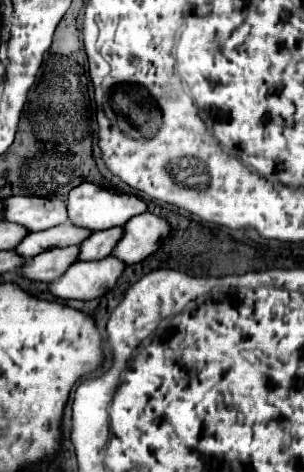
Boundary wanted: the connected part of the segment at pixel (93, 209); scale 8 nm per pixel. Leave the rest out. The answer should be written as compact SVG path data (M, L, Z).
M82 183L76 189L72 189L68 193L66 205L68 205L70 223L80 225L80 227L88 227L92 231L102 231L102 229L110 229L116 225L124 225L124 221L130 221L130 217L136 217L136 215L148 211L148 205L144 199L130 195L130 193L118 193L118 191L102 189L94 183Z

